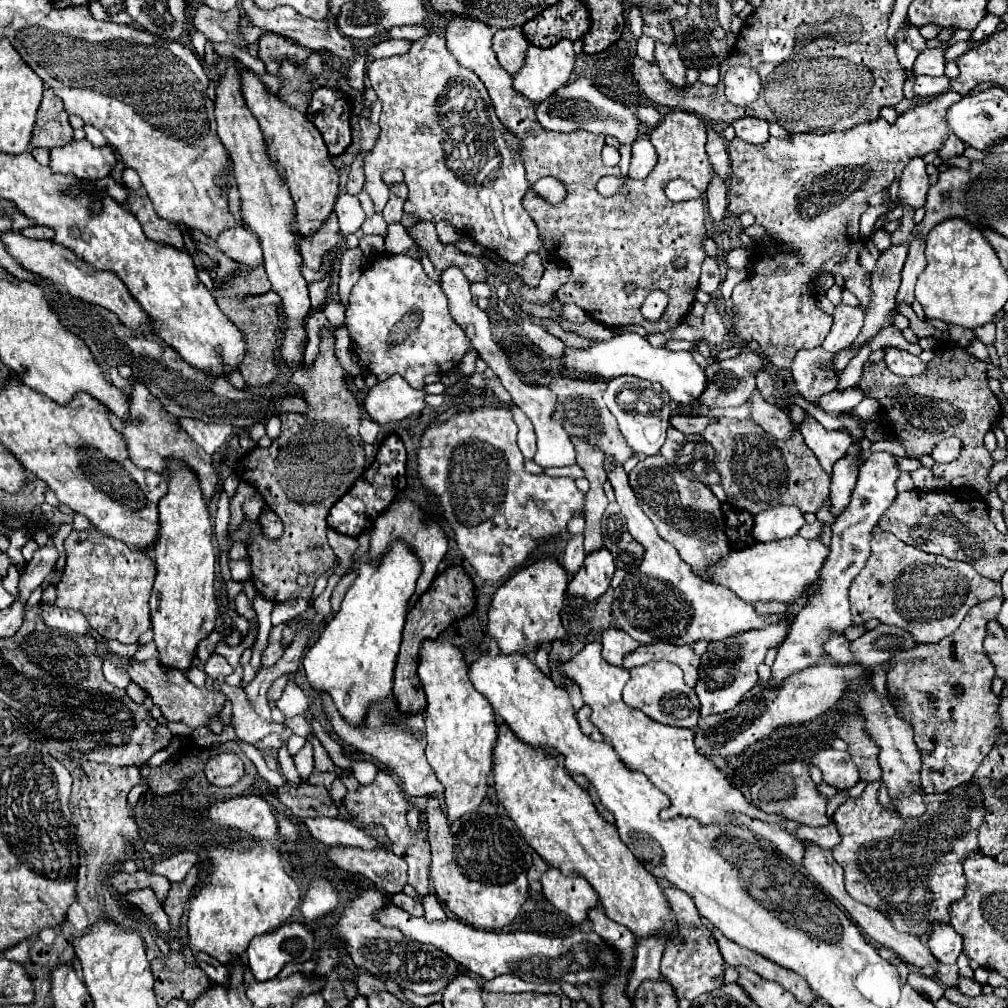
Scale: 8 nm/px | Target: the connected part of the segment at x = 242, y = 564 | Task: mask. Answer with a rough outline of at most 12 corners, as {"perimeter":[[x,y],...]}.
{"perimeter":[[249,560],[229,562],[231,578],[247,582],[251,578]]}

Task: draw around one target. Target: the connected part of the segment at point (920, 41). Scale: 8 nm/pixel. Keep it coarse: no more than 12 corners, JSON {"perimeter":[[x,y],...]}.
{"perimeter":[[911,26],[905,32],[911,48],[923,52],[927,48],[927,40],[919,34],[919,28]]}

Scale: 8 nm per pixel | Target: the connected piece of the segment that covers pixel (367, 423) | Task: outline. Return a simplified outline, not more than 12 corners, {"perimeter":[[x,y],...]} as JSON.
{"perimeter":[[369,418],[361,422],[359,434],[365,442],[375,442],[379,424]]}

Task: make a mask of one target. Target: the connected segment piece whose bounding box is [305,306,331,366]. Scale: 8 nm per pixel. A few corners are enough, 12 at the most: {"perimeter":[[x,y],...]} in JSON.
{"perimeter":[[313,310],[307,316],[309,332],[305,366],[311,366],[319,352],[319,330],[329,326],[321,310]]}

